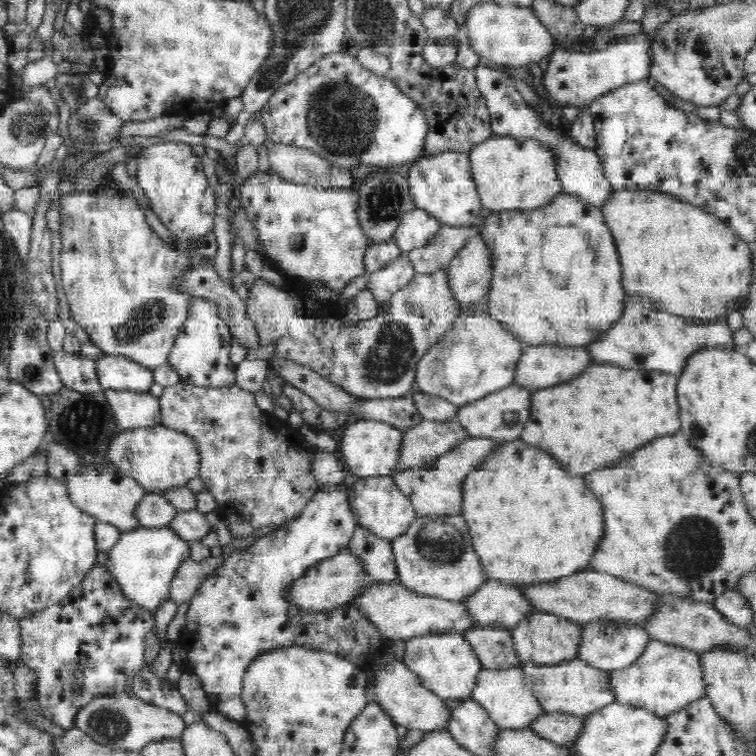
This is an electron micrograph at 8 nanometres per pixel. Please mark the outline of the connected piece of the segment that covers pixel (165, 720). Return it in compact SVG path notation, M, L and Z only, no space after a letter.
M129 694L96 698L76 717L75 725L101 746L127 751L142 750L158 739L181 739L187 728L182 715L166 708L154 707Z

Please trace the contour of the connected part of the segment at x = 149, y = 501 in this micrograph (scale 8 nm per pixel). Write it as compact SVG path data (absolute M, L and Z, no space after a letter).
M148 493L137 508L141 526L146 528L167 526L179 512L165 493Z

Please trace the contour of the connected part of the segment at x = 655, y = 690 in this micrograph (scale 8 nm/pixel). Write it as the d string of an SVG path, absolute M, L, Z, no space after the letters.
M654 639L644 654L629 668L612 671L611 684L621 704L648 708L660 717L684 711L690 704L707 697L701 655Z

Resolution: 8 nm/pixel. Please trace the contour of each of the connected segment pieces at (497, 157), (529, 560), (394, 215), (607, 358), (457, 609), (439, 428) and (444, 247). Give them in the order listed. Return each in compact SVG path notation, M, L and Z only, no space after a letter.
M493 134L484 142L475 144L469 153L482 205L489 212L537 210L549 206L564 194L559 179L559 156L555 144L527 136Z
M522 440L509 441L489 459L482 468L464 479L461 514L470 529L472 544L480 556L484 572L490 579L518 587L550 584L558 578L582 572L604 536L602 504L592 496L588 484L584 484L580 476L562 470L548 454L524 444Z
M380 170L368 176L360 184L360 206L358 206L360 223L366 234L376 243L392 237L398 230L404 214L412 211L414 207L416 207L416 201L412 197L409 180L407 176L402 176L398 172Z
M642 297L625 298L626 306L622 320L612 330L590 346L596 362L610 362L632 370L662 370L680 375L688 359L704 349L735 350L735 330L727 322L688 322L662 310L650 310Z
M400 582L372 585L354 601L357 601L363 612L391 640L408 641L430 633L464 634L478 626L465 600L446 600L438 596L419 595Z
M457 417L446 420L422 419L420 424L405 430L398 471L423 468L437 457L450 452L470 437L468 429Z
M444 225L426 246L414 248L405 255L414 267L414 272L418 274L434 272L438 268L447 268L453 257L464 247L464 242L468 240L468 236L472 236L478 231L480 229L471 230L470 228L455 228Z

